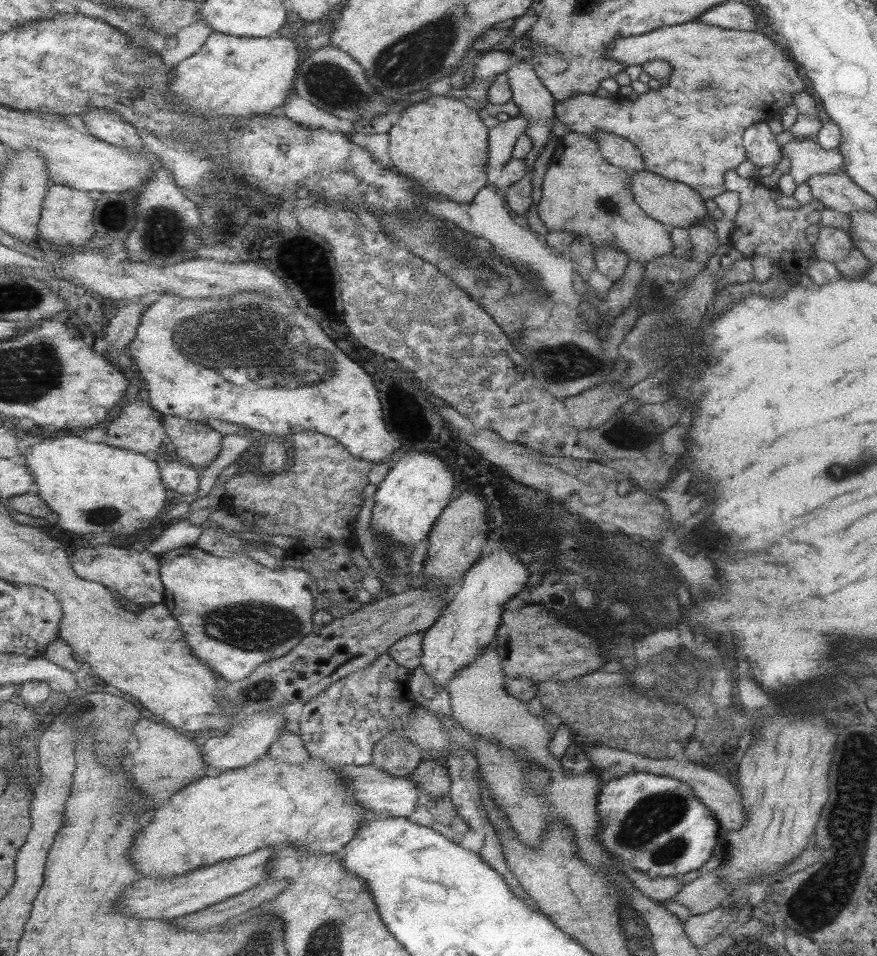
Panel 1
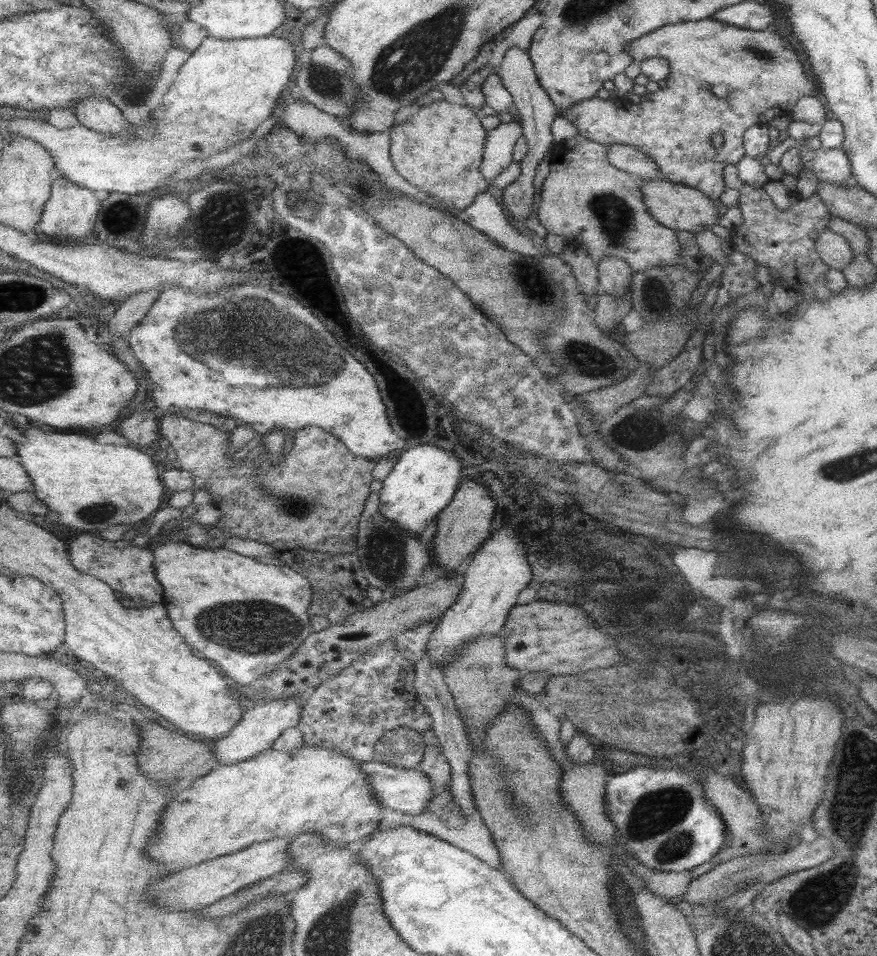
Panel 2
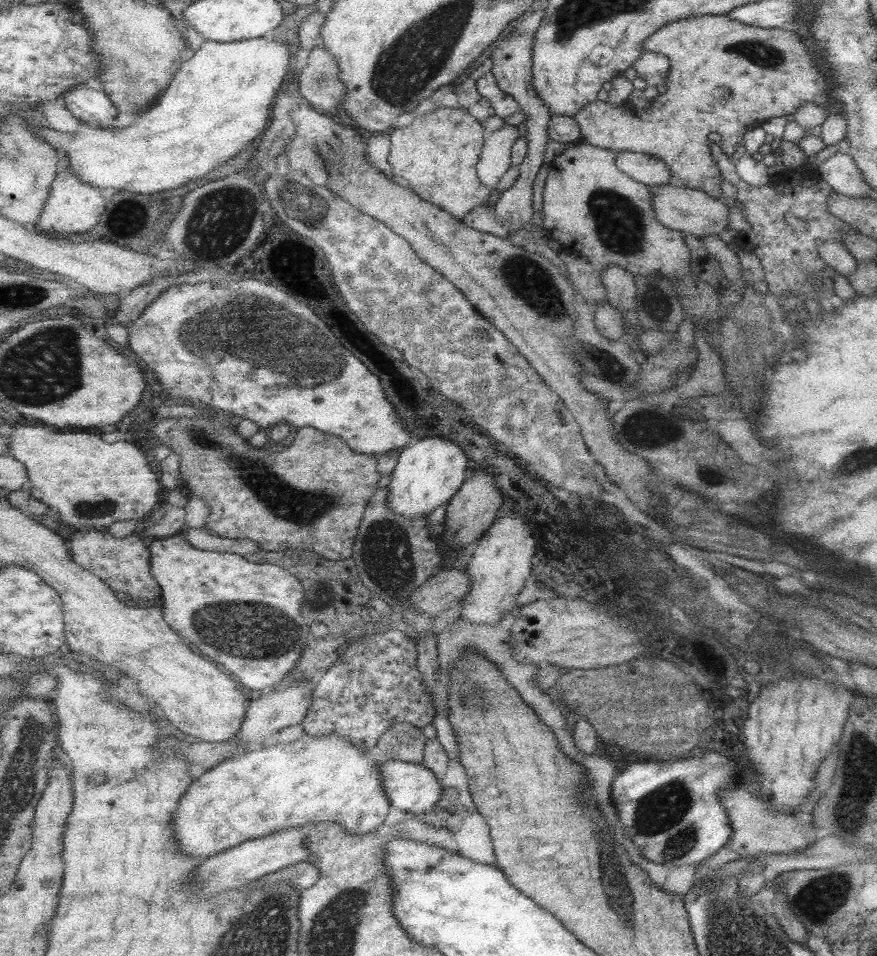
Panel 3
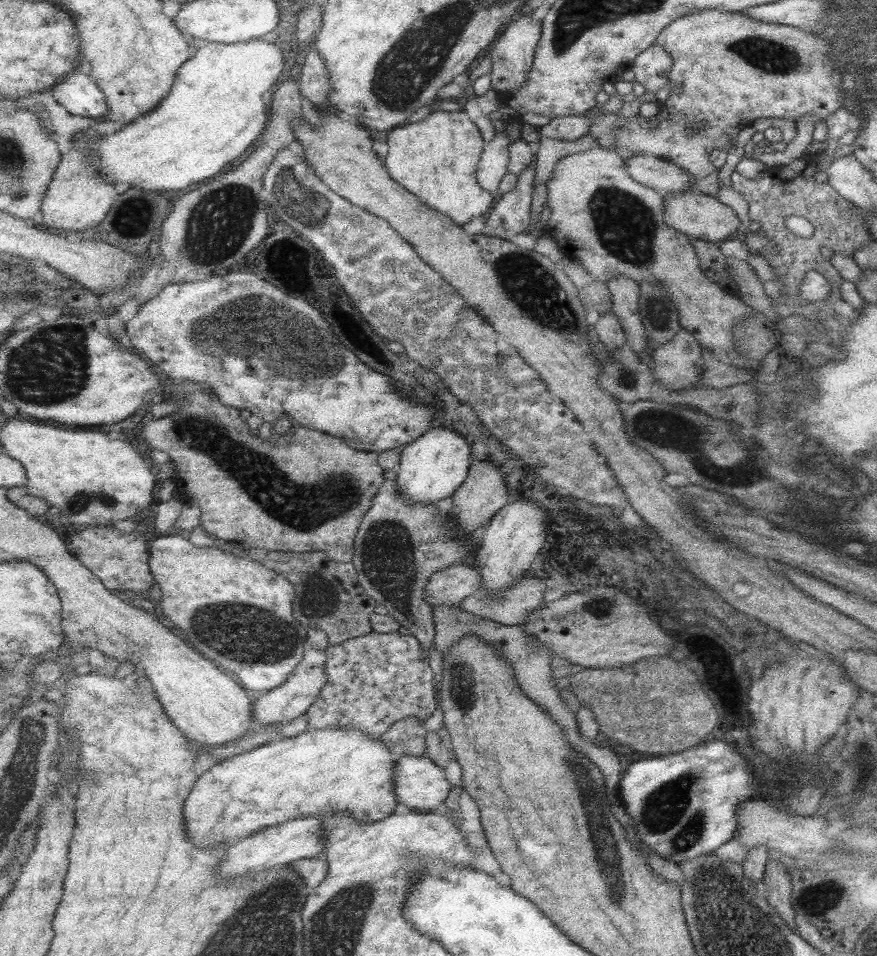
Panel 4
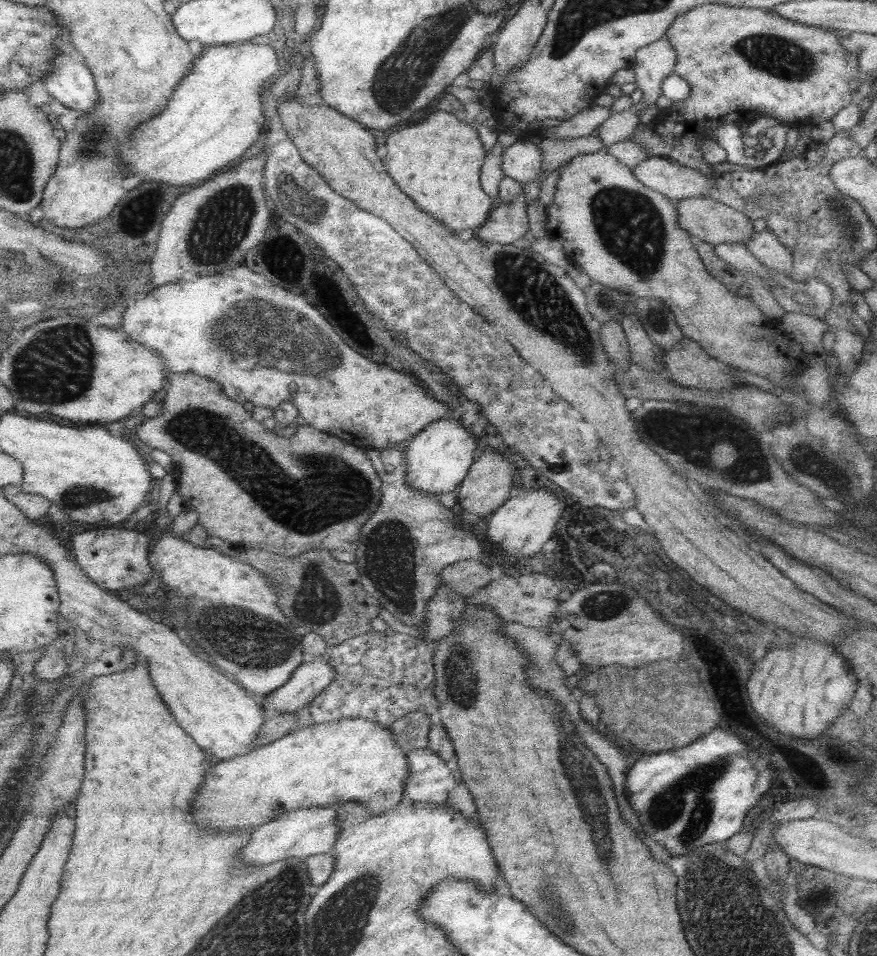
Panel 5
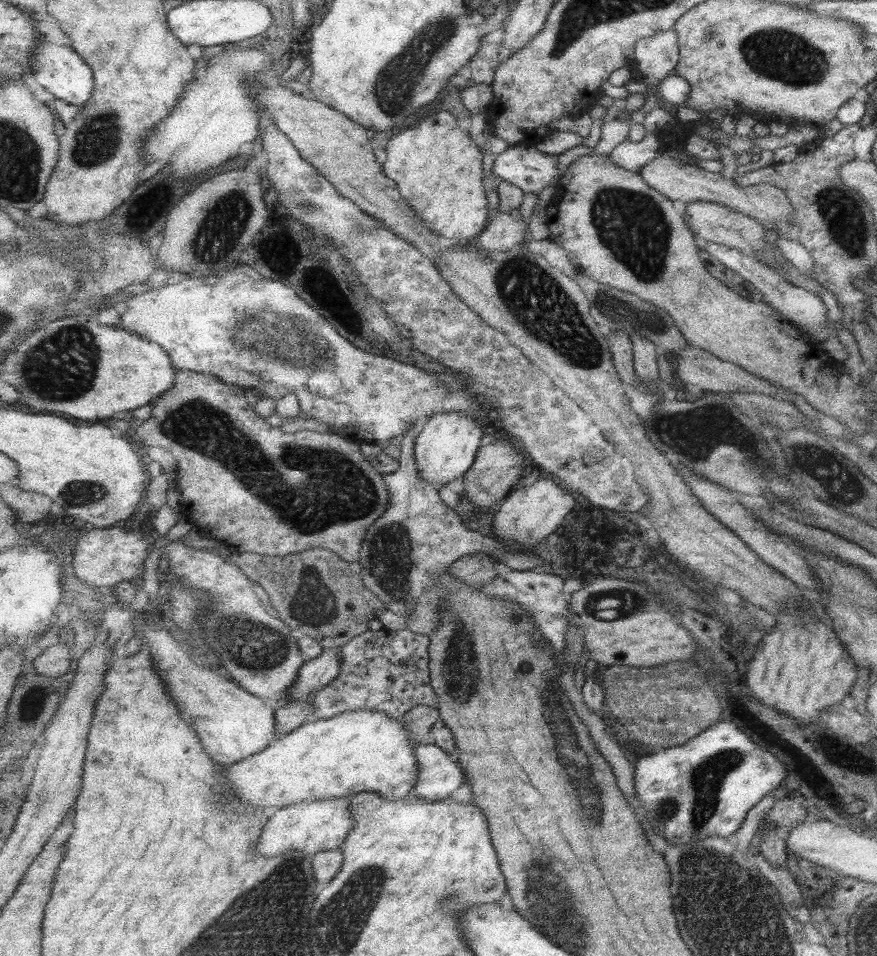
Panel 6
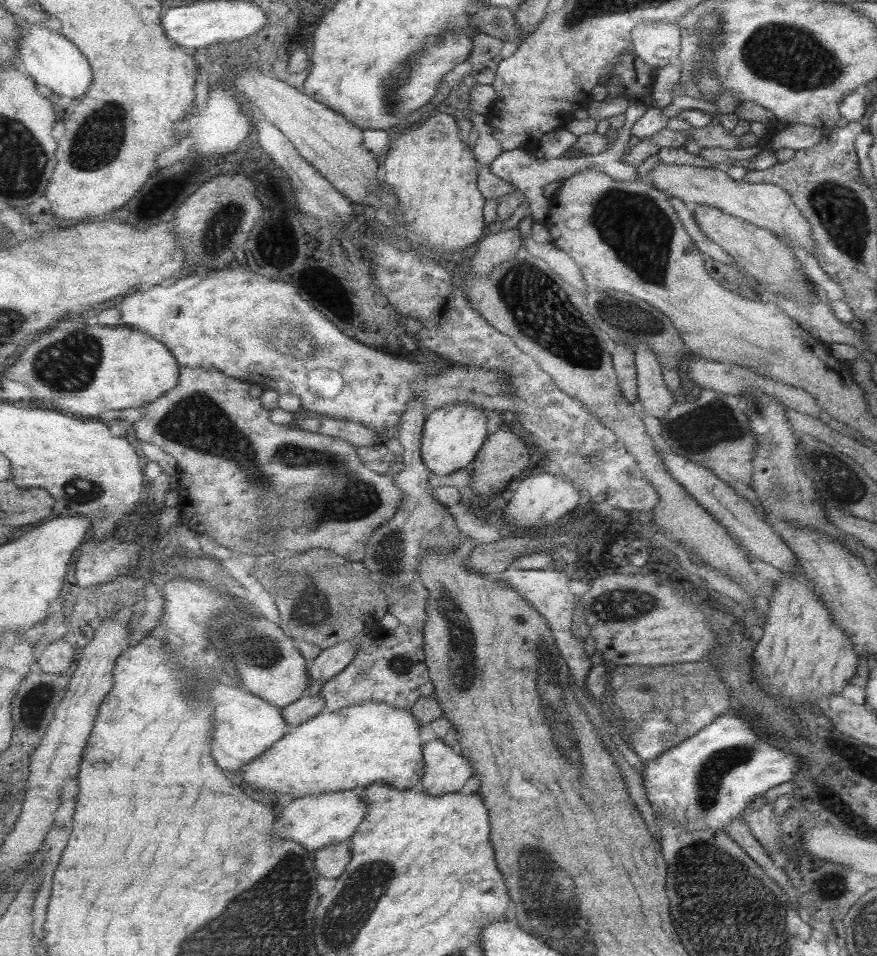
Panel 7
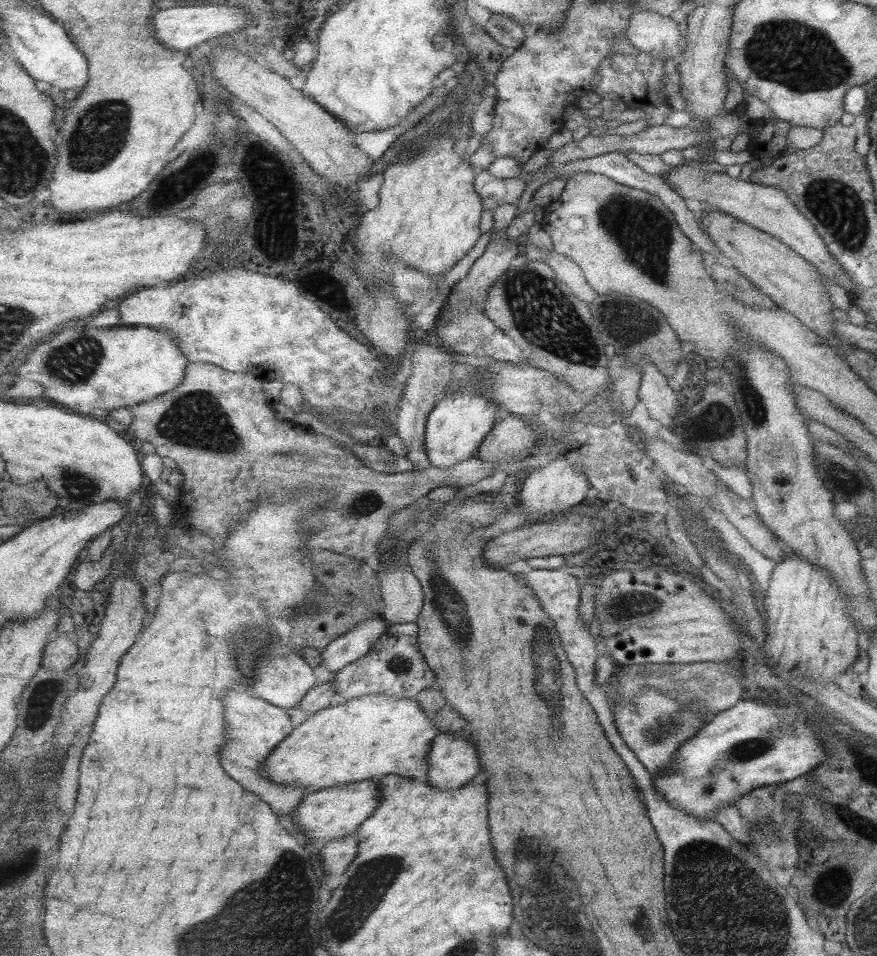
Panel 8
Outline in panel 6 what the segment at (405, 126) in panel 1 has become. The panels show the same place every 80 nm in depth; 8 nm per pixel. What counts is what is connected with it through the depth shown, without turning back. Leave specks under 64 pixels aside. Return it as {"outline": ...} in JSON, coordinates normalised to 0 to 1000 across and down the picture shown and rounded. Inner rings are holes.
{"outline":[[[499,116],[482,126],[478,134],[447,142],[440,152],[442,166],[438,179],[454,192],[480,230],[504,249],[523,255],[532,255],[529,251],[546,246],[558,233],[560,222],[545,149],[537,145],[511,116]]]}

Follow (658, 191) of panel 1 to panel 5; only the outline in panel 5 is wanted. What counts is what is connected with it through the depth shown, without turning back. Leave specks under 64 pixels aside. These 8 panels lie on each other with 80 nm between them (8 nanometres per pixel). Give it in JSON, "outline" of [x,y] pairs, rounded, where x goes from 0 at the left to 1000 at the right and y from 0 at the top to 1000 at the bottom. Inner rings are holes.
{"outline":[[[790,206],[787,208],[777,208],[773,210],[774,232],[783,243],[795,248],[802,253],[819,256],[822,254],[843,254],[848,257],[848,251],[855,250],[859,242],[856,231],[847,223],[836,220],[816,208],[808,206]]]}

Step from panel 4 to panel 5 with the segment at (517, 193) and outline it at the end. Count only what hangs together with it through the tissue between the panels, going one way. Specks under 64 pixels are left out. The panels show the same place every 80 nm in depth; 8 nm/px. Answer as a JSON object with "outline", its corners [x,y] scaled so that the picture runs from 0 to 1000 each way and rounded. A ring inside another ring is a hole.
{"outline":[[[596,199],[584,212],[571,212],[559,222],[559,228],[543,243],[559,254],[587,255],[592,249],[605,248],[601,228],[601,204]]]}

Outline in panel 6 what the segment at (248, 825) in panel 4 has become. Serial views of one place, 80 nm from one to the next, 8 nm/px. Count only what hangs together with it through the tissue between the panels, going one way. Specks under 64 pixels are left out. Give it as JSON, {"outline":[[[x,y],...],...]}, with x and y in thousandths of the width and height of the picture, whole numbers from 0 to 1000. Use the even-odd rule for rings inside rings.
{"outline":[[[415,741],[396,744],[380,751],[357,751],[330,768],[314,773],[300,787],[276,793],[271,798],[253,802],[252,805],[257,805],[258,820],[269,835],[302,845],[308,850],[351,837],[404,833],[417,826],[437,831],[444,837],[455,837],[470,831],[478,814],[474,780],[458,753],[432,743]]]}

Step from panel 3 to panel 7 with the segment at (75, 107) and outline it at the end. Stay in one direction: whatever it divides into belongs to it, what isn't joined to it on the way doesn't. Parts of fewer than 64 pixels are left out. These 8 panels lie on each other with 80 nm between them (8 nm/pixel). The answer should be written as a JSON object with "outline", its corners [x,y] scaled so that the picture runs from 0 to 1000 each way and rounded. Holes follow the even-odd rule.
{"outline":[[[22,21],[21,27],[22,31],[26,33],[26,37],[22,39],[21,67],[30,72],[30,75],[43,90],[54,90],[70,100],[94,104],[107,87],[107,75],[103,63],[90,52],[90,49],[83,43],[76,41],[70,31],[57,31],[57,29],[48,27],[48,25],[43,25],[43,23]]]}

